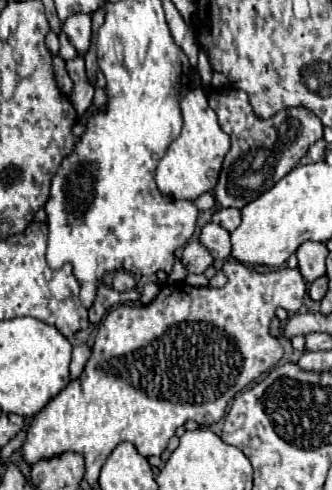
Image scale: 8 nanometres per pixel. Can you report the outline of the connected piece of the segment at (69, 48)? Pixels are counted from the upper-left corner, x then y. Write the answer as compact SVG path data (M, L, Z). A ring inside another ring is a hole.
M60 32L58 38L60 38L60 56L62 56L64 60L72 60L74 56L80 56L78 50L68 42L68 38L64 36L64 32Z

